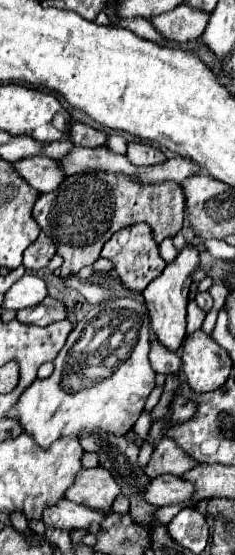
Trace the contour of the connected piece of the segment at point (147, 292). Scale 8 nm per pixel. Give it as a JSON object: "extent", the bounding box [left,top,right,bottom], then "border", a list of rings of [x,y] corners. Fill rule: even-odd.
{"extent":[142,245,200,351],"border":[[[192,245],[184,247],[176,261],[166,265],[166,269],[162,271],[162,275],[158,279],[154,279],[142,293],[146,307],[148,307],[148,315],[150,315],[150,327],[158,339],[160,345],[164,345],[168,351],[178,351],[184,335],[186,335],[186,303],[188,303],[188,291],[190,291],[190,283],[192,283],[192,271],[198,267],[200,263],[200,253],[198,249],[194,249]]]}

